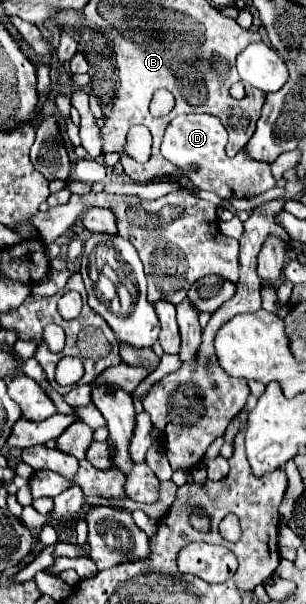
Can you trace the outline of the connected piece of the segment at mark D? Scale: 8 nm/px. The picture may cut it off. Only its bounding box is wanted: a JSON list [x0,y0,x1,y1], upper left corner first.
[161,114,275,200]

